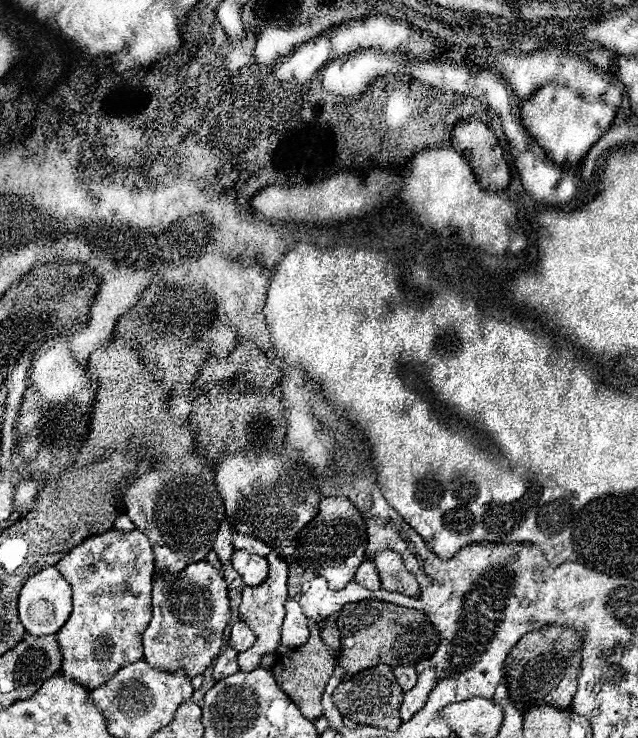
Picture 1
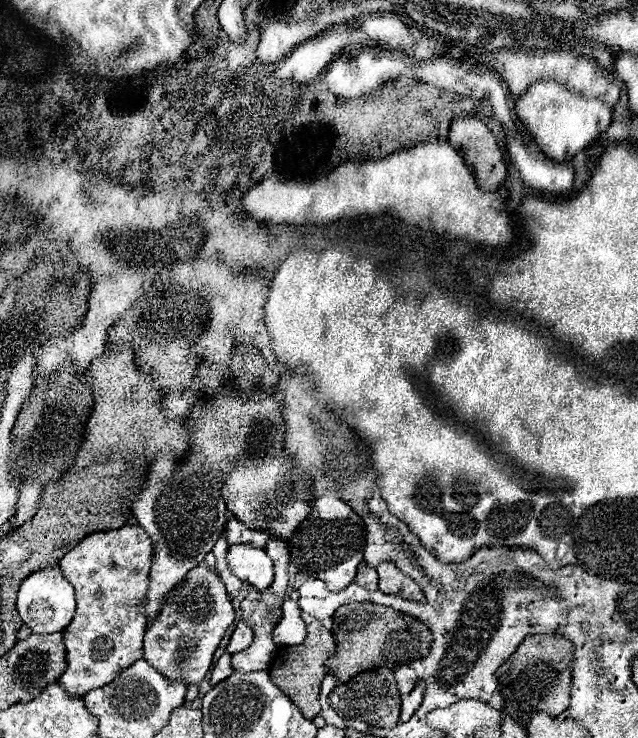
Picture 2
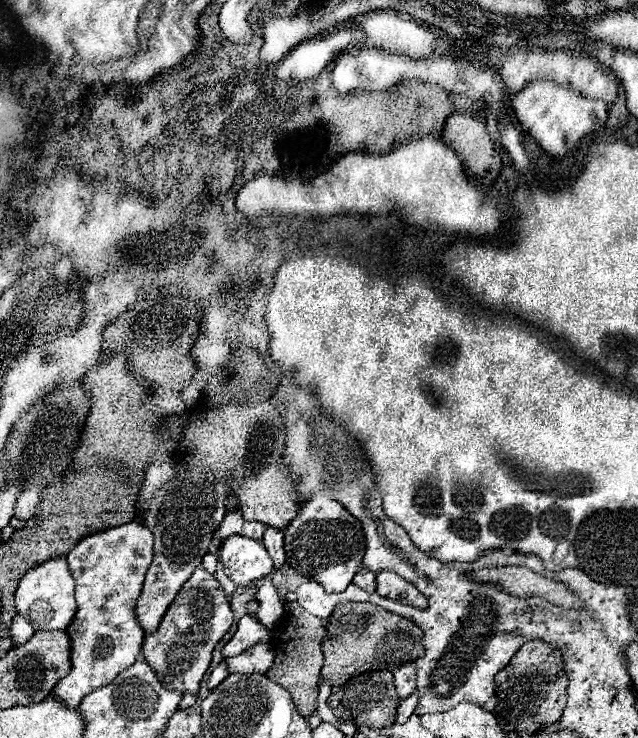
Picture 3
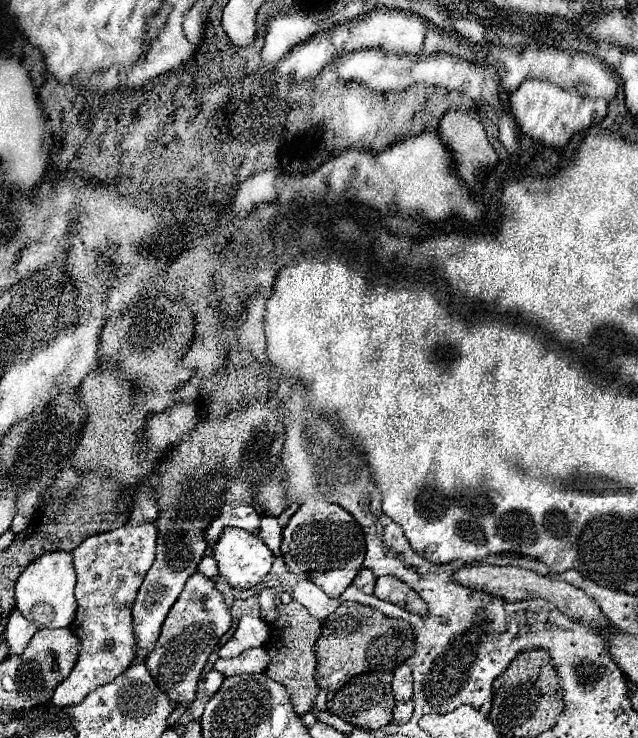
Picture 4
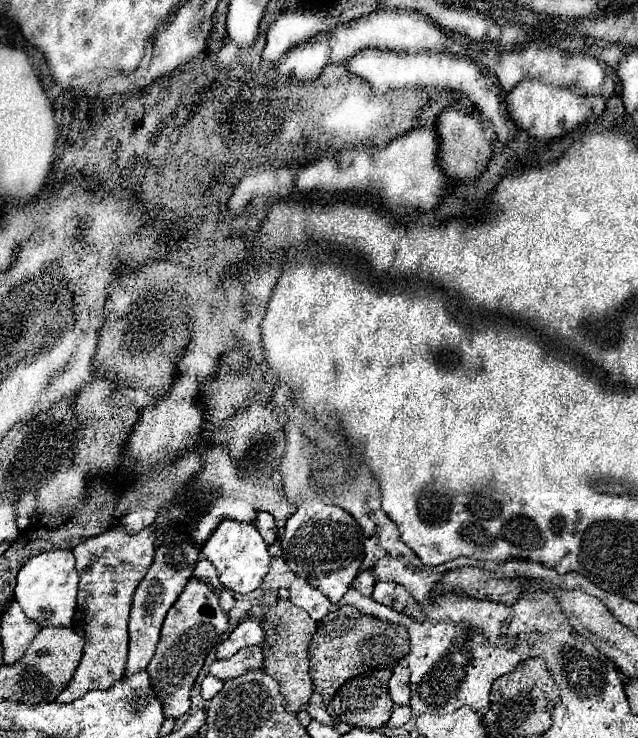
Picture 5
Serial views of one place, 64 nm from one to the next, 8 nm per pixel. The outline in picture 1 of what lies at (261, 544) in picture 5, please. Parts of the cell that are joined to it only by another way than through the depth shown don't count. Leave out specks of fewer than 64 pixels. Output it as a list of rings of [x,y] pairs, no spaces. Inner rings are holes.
[[[236,550],[232,554],[232,566],[238,570],[238,574],[242,576],[242,580],[248,586],[258,586],[268,576],[268,562],[266,562],[266,558],[256,556],[256,554],[248,554],[248,552]]]

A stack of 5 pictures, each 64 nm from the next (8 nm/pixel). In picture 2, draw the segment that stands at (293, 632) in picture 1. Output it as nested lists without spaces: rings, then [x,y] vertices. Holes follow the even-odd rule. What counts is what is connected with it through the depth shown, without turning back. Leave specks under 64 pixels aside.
[[[284,600],[282,620],[274,628],[274,642],[277,646],[294,646],[306,638],[306,624],[300,616],[300,608],[296,600]]]

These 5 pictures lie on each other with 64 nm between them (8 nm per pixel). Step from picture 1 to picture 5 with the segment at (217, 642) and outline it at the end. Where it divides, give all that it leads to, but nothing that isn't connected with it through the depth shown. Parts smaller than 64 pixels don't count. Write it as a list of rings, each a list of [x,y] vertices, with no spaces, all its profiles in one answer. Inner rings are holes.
[[[192,578],[186,584],[180,598],[168,610],[168,616],[162,624],[160,640],[156,646],[156,654],[146,668],[150,674],[150,682],[154,684],[154,690],[158,692],[158,696],[162,696],[162,704],[166,704],[166,716],[180,718],[182,714],[188,712],[192,684],[206,656],[214,648],[220,634],[228,630],[228,626],[230,626],[228,616],[226,612],[222,612],[216,592],[208,584]]]

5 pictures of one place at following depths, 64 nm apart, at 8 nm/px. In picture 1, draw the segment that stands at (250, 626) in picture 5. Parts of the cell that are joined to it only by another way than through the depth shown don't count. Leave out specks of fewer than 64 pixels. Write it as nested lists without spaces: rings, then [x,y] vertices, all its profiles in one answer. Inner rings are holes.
[[[236,620],[230,630],[230,646],[236,652],[246,652],[256,642],[256,634],[250,630],[250,626],[242,620]]]

